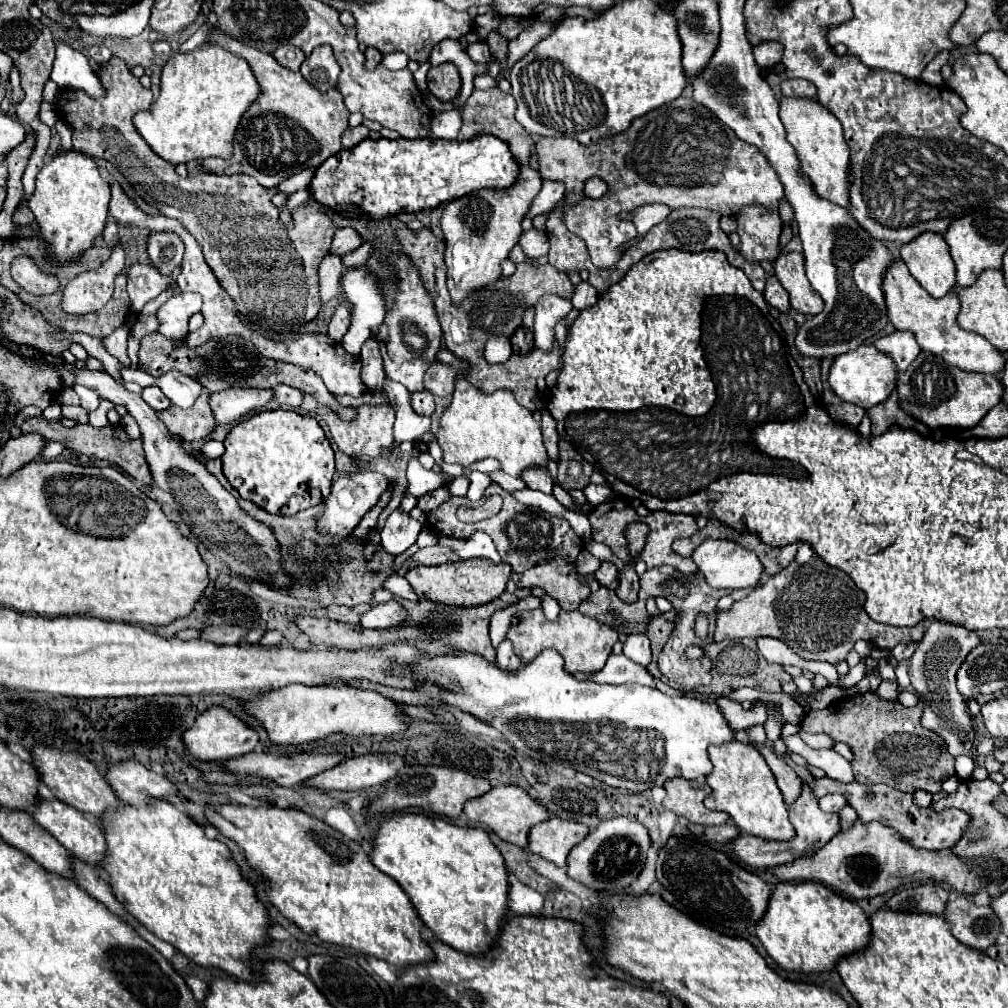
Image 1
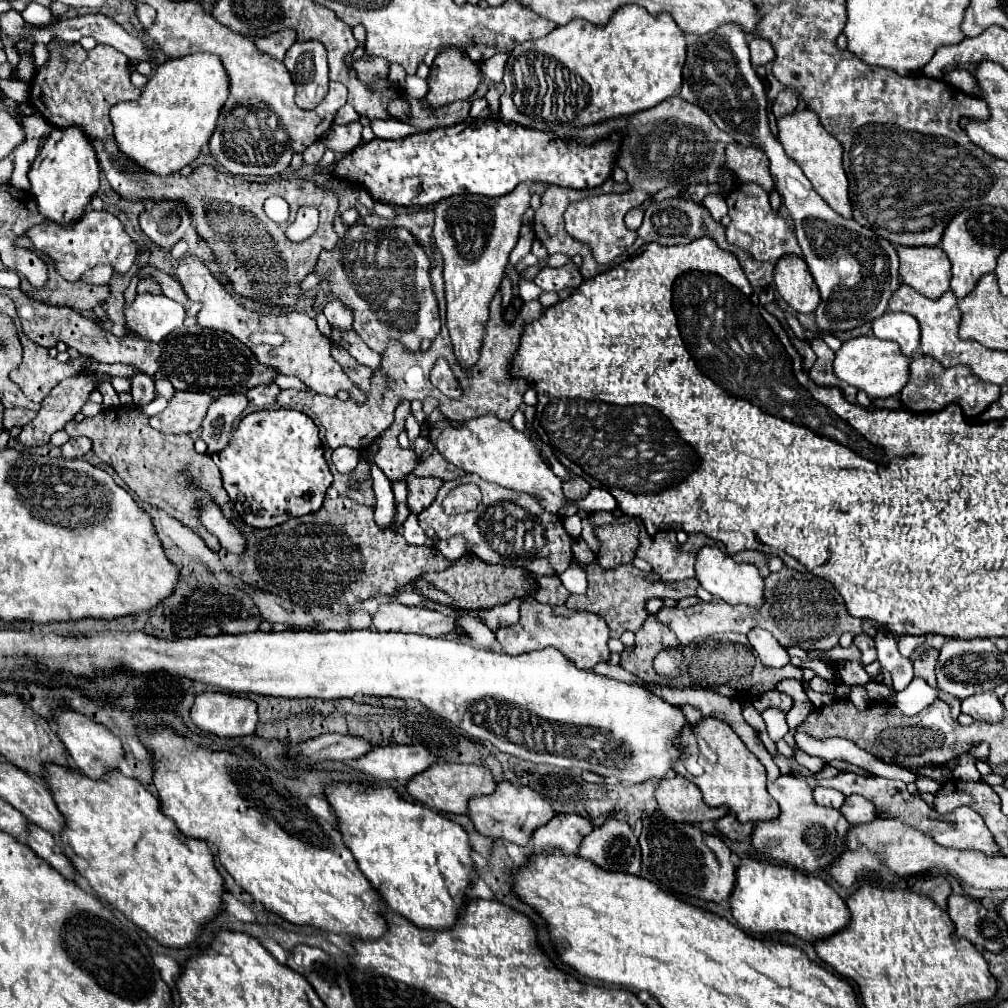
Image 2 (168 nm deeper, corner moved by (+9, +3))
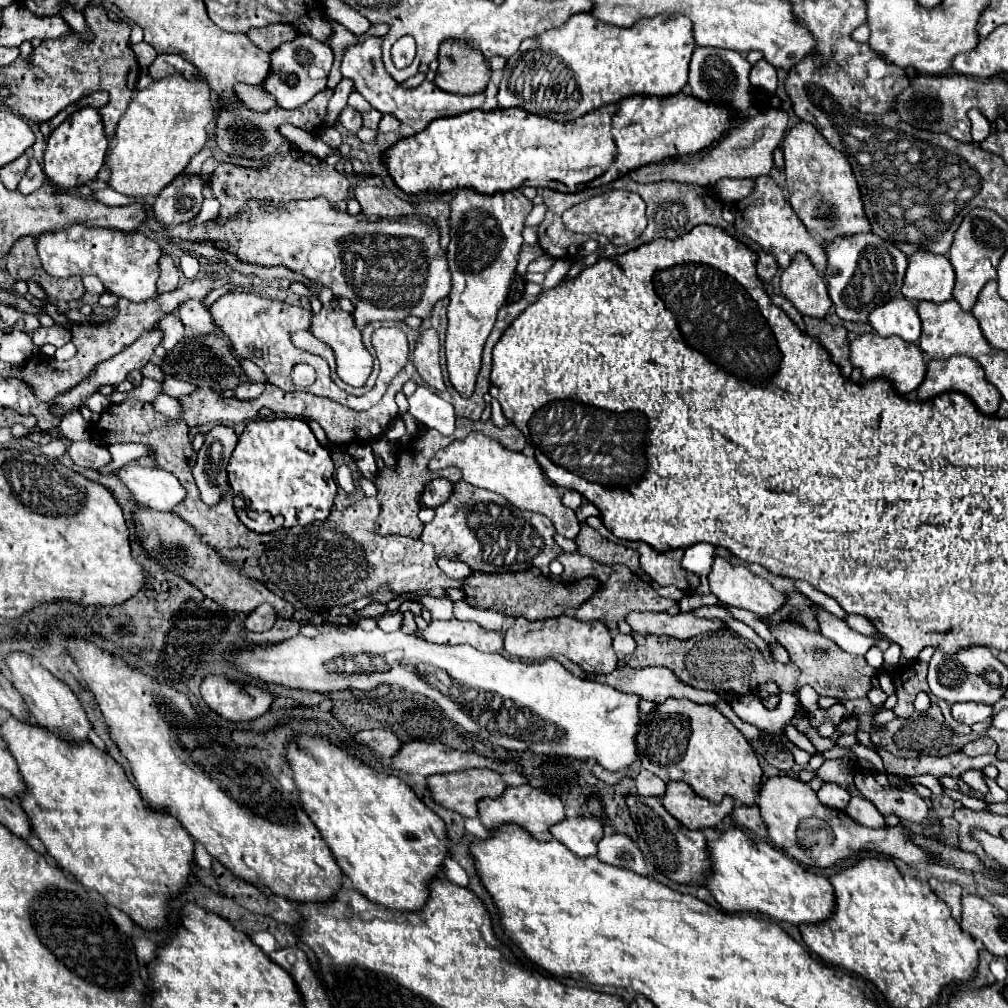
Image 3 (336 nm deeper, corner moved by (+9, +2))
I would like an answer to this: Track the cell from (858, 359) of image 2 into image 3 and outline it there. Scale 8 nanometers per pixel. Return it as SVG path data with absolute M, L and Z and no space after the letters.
M864 334L850 342L850 364L854 368L860 368L864 380L884 378L892 384L892 388L900 394L908 394L918 388L918 384L924 380L926 372L926 360L916 344L904 342L898 336L880 338L878 334Z

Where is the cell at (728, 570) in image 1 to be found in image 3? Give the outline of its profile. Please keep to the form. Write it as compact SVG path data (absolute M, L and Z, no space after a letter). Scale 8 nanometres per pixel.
M720 556L714 558L714 564L712 564L710 574L708 574L708 582L710 582L710 592L720 602L736 606L736 608L750 610L756 616L770 616L784 604L784 594L778 592L766 578L754 574L748 566L730 564L726 558L720 558Z

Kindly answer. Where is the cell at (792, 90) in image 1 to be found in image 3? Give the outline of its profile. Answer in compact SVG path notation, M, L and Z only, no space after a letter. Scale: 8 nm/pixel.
M768 108L748 118L746 124L732 128L722 142L718 142L710 154L704 158L694 158L692 162L672 162L672 164L650 164L632 170L628 176L636 182L660 182L660 180L674 180L674 182L690 182L704 188L714 188L714 184L722 178L758 178L766 176L772 170L772 152L784 138L788 128L788 112L782 108Z

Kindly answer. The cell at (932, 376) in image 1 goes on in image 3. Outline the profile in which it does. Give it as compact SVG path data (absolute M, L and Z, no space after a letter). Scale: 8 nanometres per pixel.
M952 356L946 362L930 360L928 366L926 366L926 378L916 390L918 400L932 400L932 398L936 398L936 396L940 396L944 392L952 392L952 390L954 392L964 392L976 404L976 408L980 412L984 412L984 414L996 414L996 410L1000 406L1000 400L1002 400L1000 392L986 380L982 366L978 362L974 362L972 358L968 358L968 356Z

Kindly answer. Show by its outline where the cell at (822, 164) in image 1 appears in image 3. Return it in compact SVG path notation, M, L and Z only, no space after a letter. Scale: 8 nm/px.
M798 122L794 128L790 128L786 132L782 150L790 206L808 230L816 232L822 240L828 240L830 236L846 236L870 230L850 162L840 150L832 148L812 124Z

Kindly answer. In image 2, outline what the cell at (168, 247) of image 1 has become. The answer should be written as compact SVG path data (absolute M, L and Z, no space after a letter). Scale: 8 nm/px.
M154 201L152 207L140 215L142 231L164 251L170 251L174 243L184 239L189 245L189 252L194 252L198 235L190 225L190 211L178 201Z

